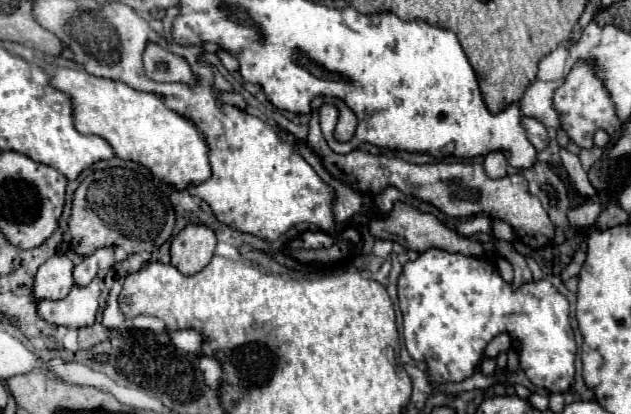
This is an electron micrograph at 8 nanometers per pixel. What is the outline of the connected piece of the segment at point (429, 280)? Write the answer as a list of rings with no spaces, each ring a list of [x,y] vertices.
[[[429,248],[417,256],[417,260],[407,262],[397,282],[399,306],[403,314],[403,338],[413,360],[423,360],[429,368],[431,384],[461,382],[477,372],[477,360],[481,358],[485,346],[491,338],[507,332],[513,342],[517,342],[519,364],[527,378],[549,392],[565,392],[575,380],[575,338],[569,324],[569,302],[549,280],[531,280],[513,290],[497,270],[497,266],[487,258],[451,254],[439,248]]]

